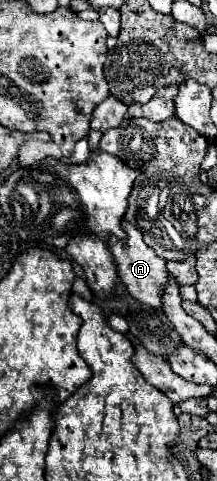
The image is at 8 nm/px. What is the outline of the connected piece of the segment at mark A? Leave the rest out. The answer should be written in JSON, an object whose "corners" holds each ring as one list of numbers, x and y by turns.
{"corners":[[124,219,124,223,122,223,122,227,124,227,124,231,126,231,126,235,128,235,128,237,126,237,126,247,124,247,122,241,116,239,116,237,110,237,110,239,108,239,108,249,110,249,112,257,114,257,118,277,120,277,120,281,126,285,128,293,130,293,134,299,138,299,138,301,142,301,142,303,146,303,146,305,152,305,154,309,160,309,160,293,164,291,164,283,168,281,166,261,160,259,160,257,144,243,142,233,140,233,134,225,130,225,126,219]]}

